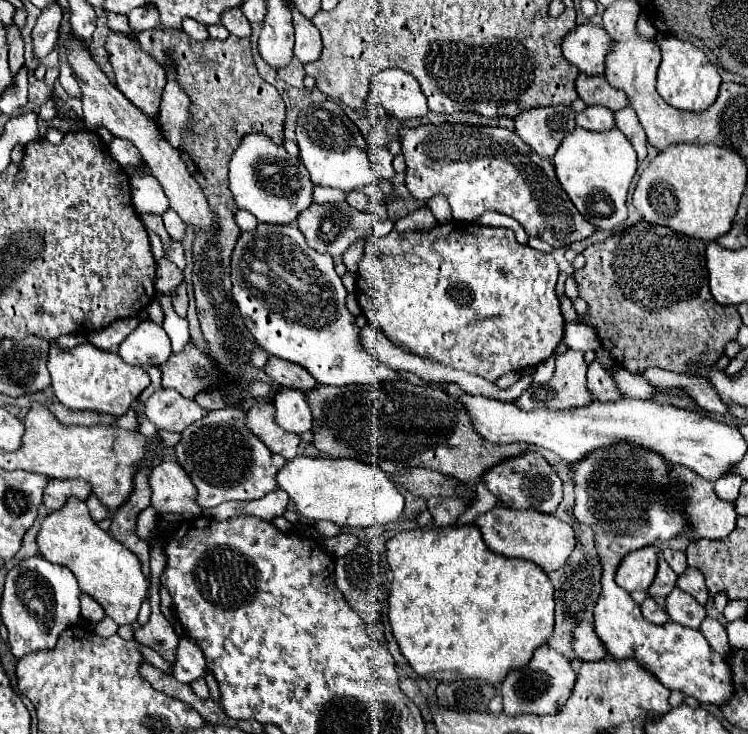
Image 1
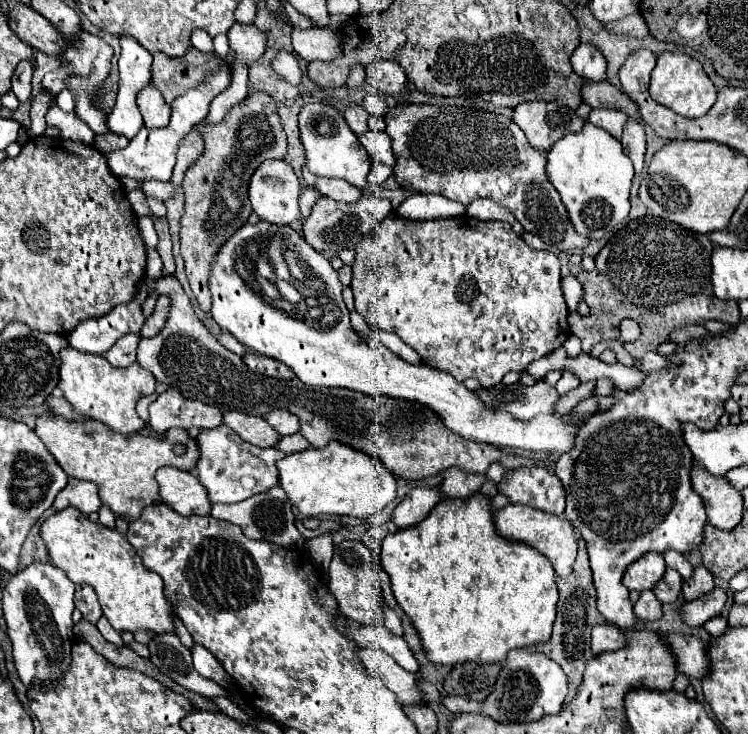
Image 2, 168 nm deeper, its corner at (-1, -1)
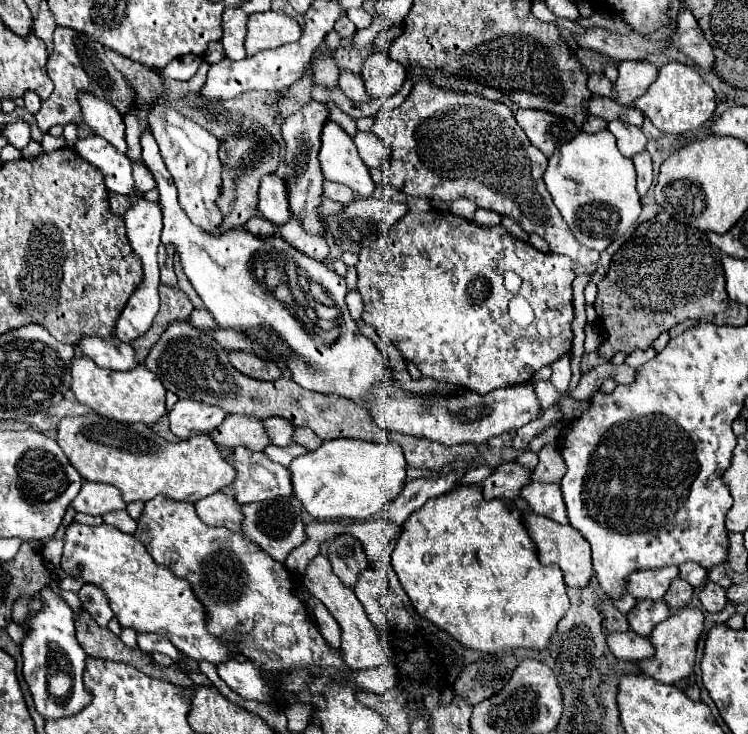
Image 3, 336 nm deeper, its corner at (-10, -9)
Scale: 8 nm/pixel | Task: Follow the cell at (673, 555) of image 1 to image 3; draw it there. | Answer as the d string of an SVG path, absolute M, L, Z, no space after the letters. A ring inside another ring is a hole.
M683 563L679 565L679 577L687 579L687 583L693 587L701 587L705 583L707 571L697 563Z

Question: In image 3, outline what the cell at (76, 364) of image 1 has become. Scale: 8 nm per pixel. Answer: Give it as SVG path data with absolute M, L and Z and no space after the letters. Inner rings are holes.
M73 357L71 363L73 383L71 391L75 393L77 401L91 407L95 413L115 419L119 423L145 423L147 427L155 425L165 413L165 389L163 383L143 365L131 371L109 371L97 367L89 357Z

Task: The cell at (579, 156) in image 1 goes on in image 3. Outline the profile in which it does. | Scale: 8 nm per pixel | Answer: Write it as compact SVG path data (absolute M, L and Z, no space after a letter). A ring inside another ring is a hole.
M605 129L593 135L581 131L573 141L561 145L549 157L543 179L555 207L579 243L595 251L605 251L607 245L621 237L641 213L635 177L633 161L619 153L615 137Z

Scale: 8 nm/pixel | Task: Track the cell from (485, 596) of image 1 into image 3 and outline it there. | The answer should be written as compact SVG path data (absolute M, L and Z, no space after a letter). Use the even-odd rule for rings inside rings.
M465 485L465 487L455 487L445 495L439 495L435 499L429 499L421 509L417 509L405 523L403 523L403 531L397 539L395 551L393 551L393 567L395 573L405 589L405 593L409 595L415 611L431 621L433 625L437 625L439 629L443 629L445 633L449 633L455 641L459 641L463 647L471 649L471 651L479 651L479 653L497 653L497 651L513 651L513 649L535 649L535 651L543 651L547 645L551 645L551 637L555 633L555 625L563 619L563 615L569 609L569 597L565 593L565 583L563 583L563 573L557 565L541 565L539 557L537 557L537 547L531 541L525 525L523 525L523 515L521 511L517 511L509 501L501 501L501 499L493 499L493 501L485 501L481 495L481 487L479 485Z

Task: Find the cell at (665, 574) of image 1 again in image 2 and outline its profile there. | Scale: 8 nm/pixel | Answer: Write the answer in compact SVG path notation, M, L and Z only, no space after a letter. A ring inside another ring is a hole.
M666 569L664 577L658 581L658 585L652 589L658 597L660 603L672 603L680 597L680 591L682 591L682 577L678 575L678 571L674 569Z

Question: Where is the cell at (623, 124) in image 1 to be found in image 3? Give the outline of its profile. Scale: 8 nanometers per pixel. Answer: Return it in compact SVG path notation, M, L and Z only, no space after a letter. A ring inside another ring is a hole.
M647 151L637 153L633 157L633 163L637 169L637 191L643 197L647 193L647 189L651 187L651 181L653 181L653 163L651 163L651 157Z

